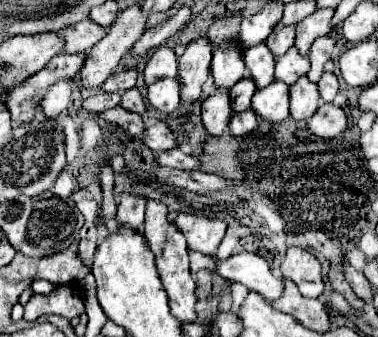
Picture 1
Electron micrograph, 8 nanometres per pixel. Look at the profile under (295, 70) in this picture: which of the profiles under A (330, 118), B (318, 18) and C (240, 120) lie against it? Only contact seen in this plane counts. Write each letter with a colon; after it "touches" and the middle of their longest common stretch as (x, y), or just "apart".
A: apart
B: touches (299, 51)
C: apart

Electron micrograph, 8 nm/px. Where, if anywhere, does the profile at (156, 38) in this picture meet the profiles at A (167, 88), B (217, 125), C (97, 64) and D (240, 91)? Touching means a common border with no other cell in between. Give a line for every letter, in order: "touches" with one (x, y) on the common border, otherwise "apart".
A: apart
B: apart
C: touches (137, 39)
D: apart

